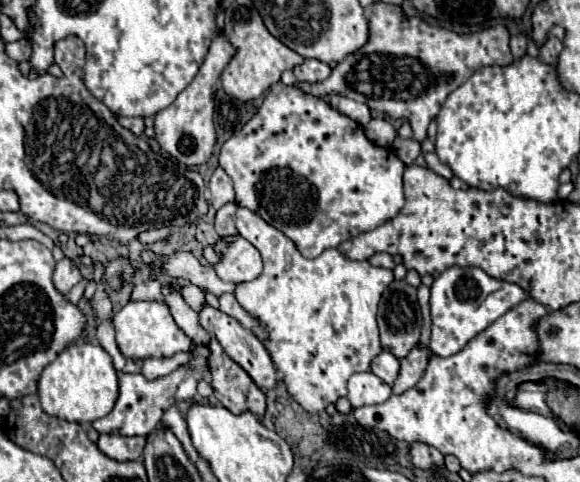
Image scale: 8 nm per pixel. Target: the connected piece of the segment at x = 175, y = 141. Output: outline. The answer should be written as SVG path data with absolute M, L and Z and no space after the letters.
M218 36L212 40L212 46L208 50L208 56L204 64L200 66L194 80L176 96L174 104L160 110L154 118L154 130L156 130L156 142L164 152L174 156L178 162L186 166L200 166L208 162L212 156L214 144L216 144L216 130L214 130L214 94L216 94L216 82L228 64L228 58L232 58L232 46L228 46L228 40Z

